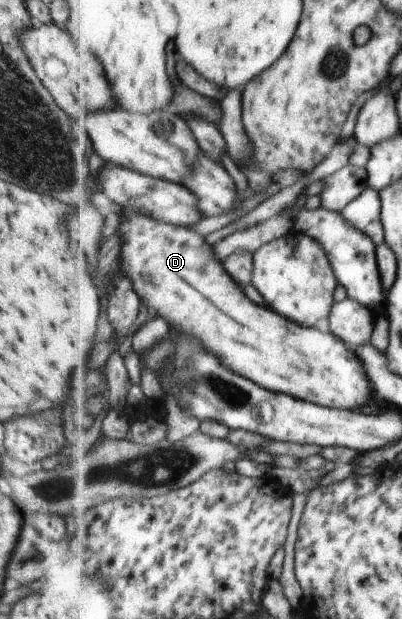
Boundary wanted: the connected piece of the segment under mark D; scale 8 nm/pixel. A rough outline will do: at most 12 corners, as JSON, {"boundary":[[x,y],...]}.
{"boundary":[[121,210],[123,276],[241,376],[359,410],[337,336],[251,302],[199,232]]}

